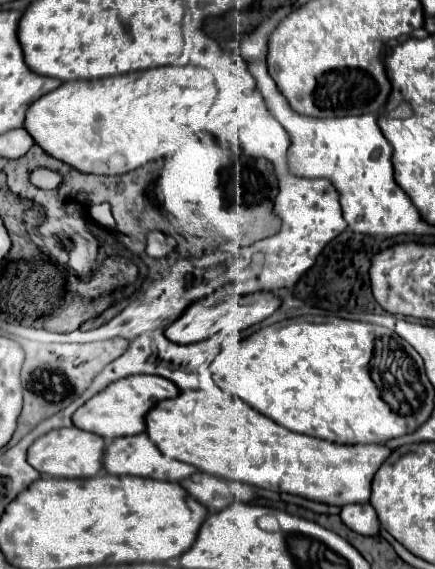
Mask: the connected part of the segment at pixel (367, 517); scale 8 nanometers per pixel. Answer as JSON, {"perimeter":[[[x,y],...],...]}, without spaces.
{"perimeter":[[[371,503],[345,505],[341,509],[341,519],[351,531],[355,531],[359,535],[367,535],[367,537],[379,535],[379,519],[377,519],[377,513],[371,507]]]}

